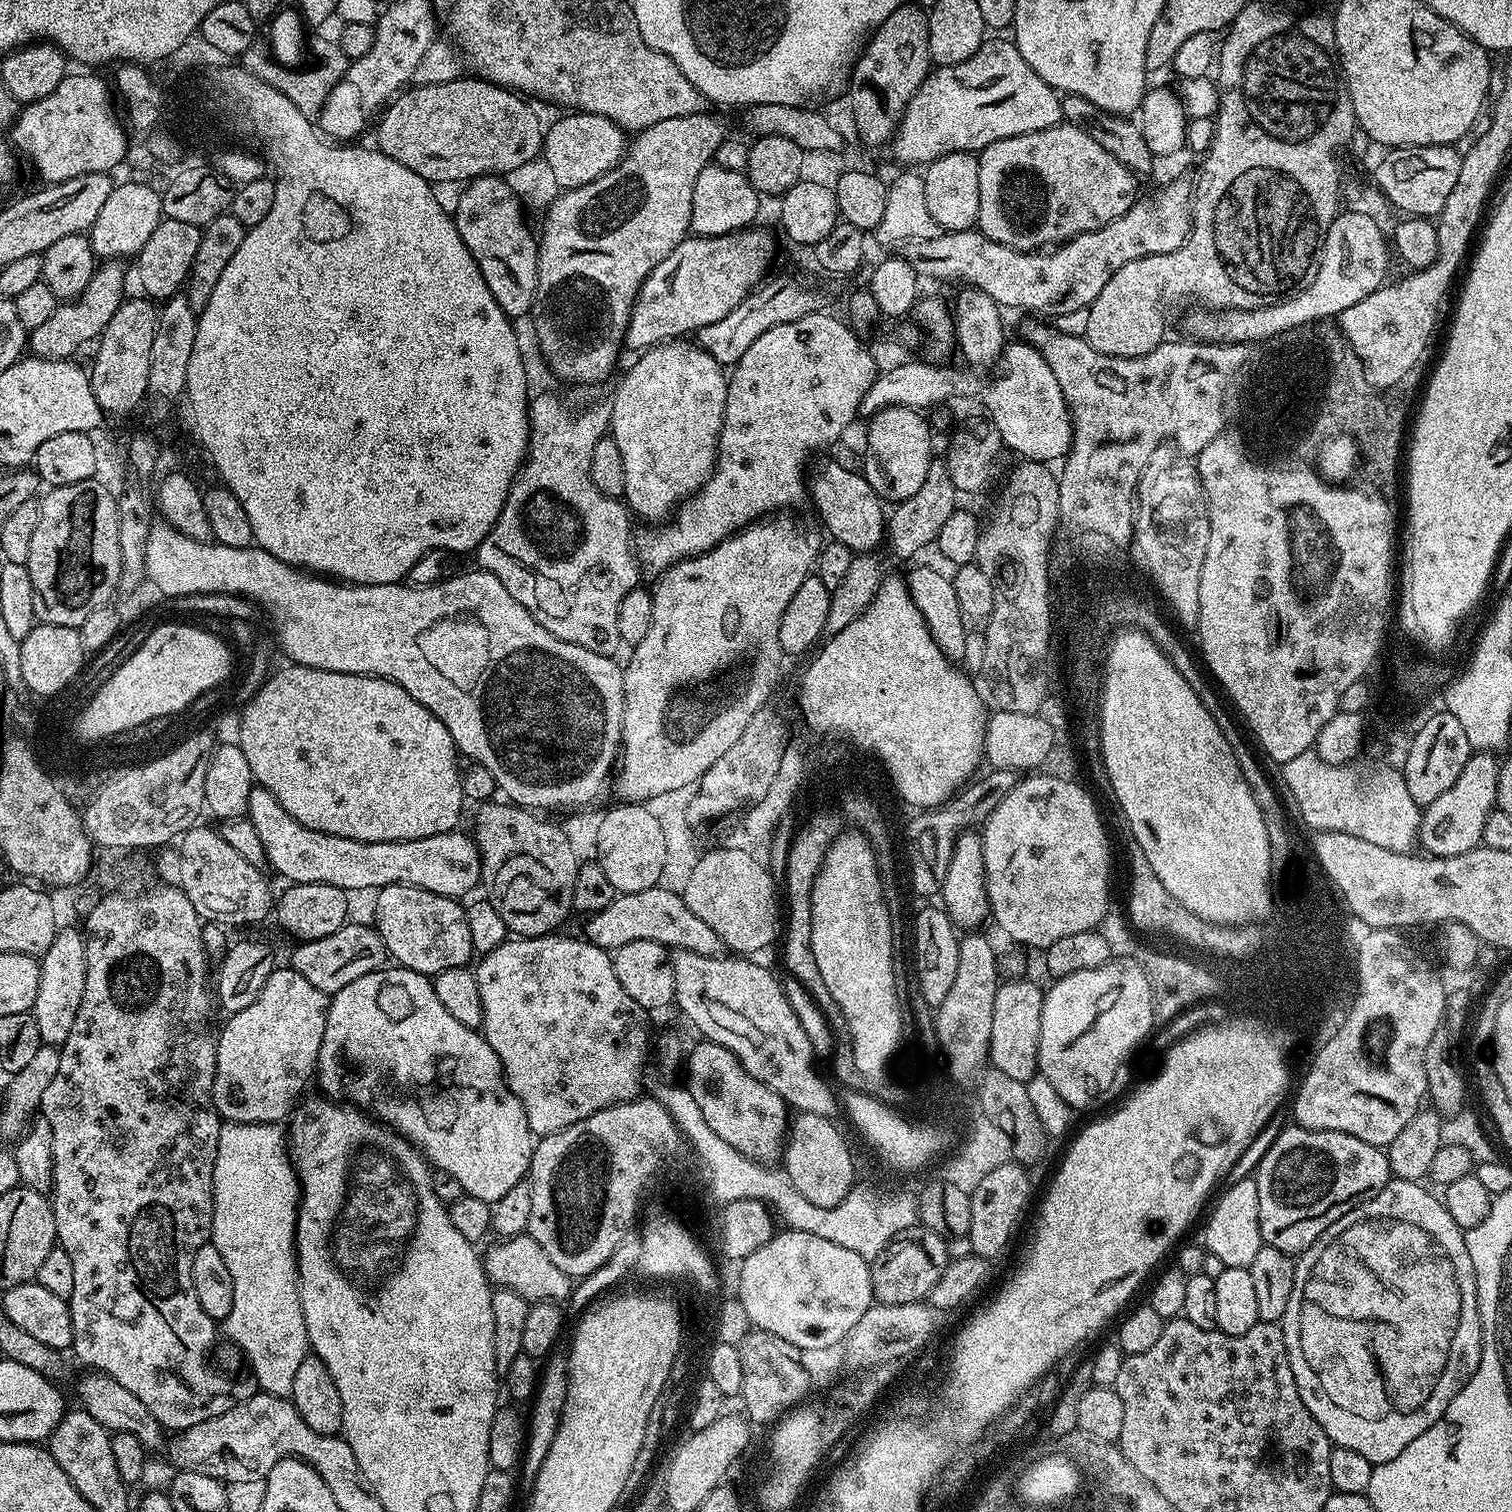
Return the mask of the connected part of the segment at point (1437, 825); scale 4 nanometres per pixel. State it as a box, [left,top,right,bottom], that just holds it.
[1418,751,1501,857]

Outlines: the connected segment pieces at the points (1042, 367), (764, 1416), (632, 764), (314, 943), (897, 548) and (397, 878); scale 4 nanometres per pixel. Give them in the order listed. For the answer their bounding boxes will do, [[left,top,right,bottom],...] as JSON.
[[980,343,1072,462],[738,1330,810,1425],[614,514,822,804],[290,922,389,994],[886,458,958,560],[246,786,482,898]]

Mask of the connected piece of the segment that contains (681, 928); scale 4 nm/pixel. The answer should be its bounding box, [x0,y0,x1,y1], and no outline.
[583,887,725,956]

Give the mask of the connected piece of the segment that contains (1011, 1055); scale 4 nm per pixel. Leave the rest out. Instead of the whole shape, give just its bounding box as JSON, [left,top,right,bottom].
[988,978,1045,1082]

